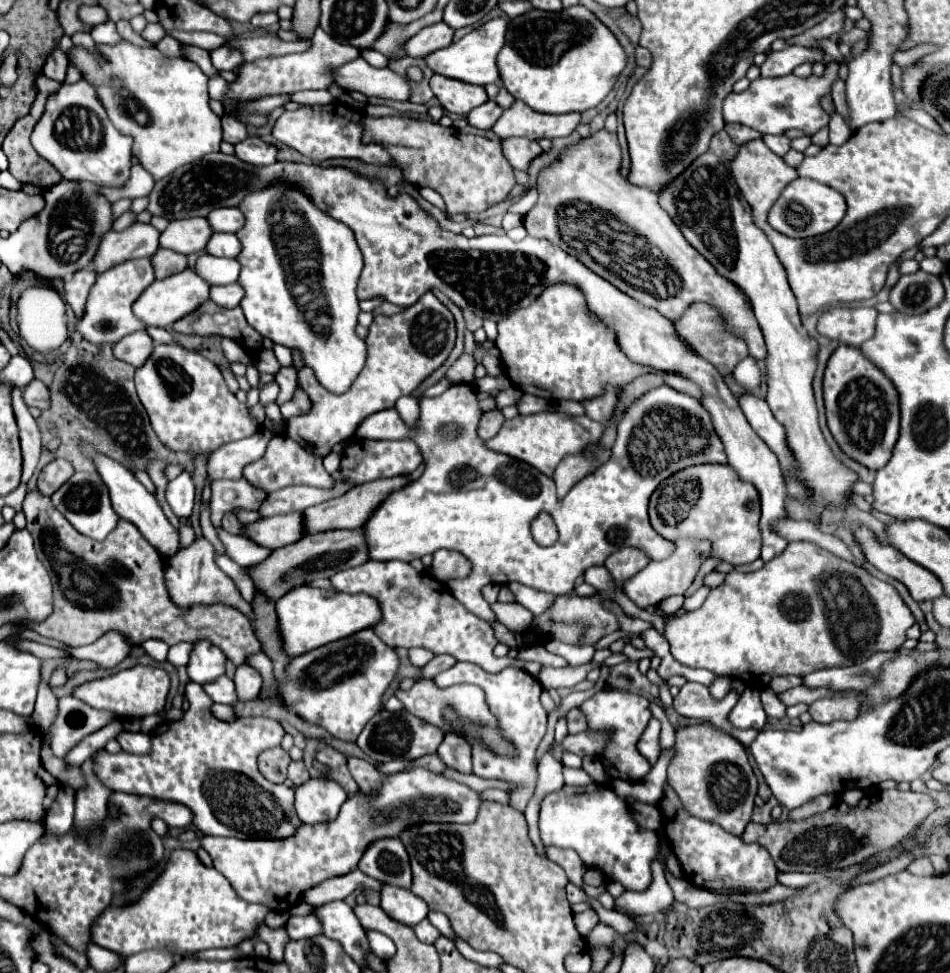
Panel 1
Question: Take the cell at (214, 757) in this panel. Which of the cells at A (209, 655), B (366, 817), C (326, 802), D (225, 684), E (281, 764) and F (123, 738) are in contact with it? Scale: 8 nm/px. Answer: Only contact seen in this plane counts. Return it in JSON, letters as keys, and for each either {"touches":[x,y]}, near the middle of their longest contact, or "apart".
{"A":{"touches":[196,682]},"B":{"touches":[254,838]},"C":{"touches":[294,807]},"D":{"touches":[207,694]},"E":{"touches":[259,768]},"F":{"touches":[139,753]}}

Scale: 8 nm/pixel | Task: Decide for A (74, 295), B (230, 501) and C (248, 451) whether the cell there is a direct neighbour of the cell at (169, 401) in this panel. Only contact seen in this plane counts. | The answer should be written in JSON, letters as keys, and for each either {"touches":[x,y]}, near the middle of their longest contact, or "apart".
{"A":"apart","B":"apart","C":{"touches":[234,440]}}

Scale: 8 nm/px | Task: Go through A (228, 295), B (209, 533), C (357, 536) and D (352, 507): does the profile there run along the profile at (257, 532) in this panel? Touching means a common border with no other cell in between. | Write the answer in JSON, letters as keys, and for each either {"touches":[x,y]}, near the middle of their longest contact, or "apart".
{"A":"apart","B":"apart","C":{"touches":[289,543]},"D":{"touches":[304,522]}}

